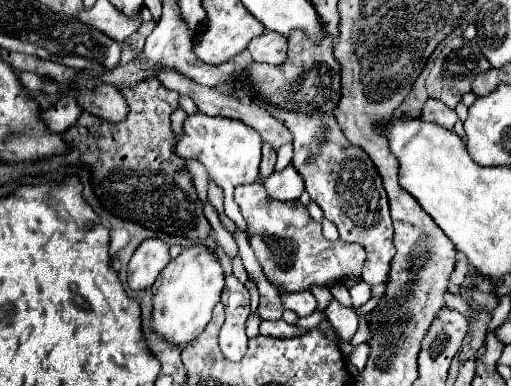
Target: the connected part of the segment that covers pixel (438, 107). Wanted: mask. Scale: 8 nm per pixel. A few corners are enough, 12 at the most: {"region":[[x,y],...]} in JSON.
{"region":[[427,99],[417,119],[453,129],[457,113]]}

